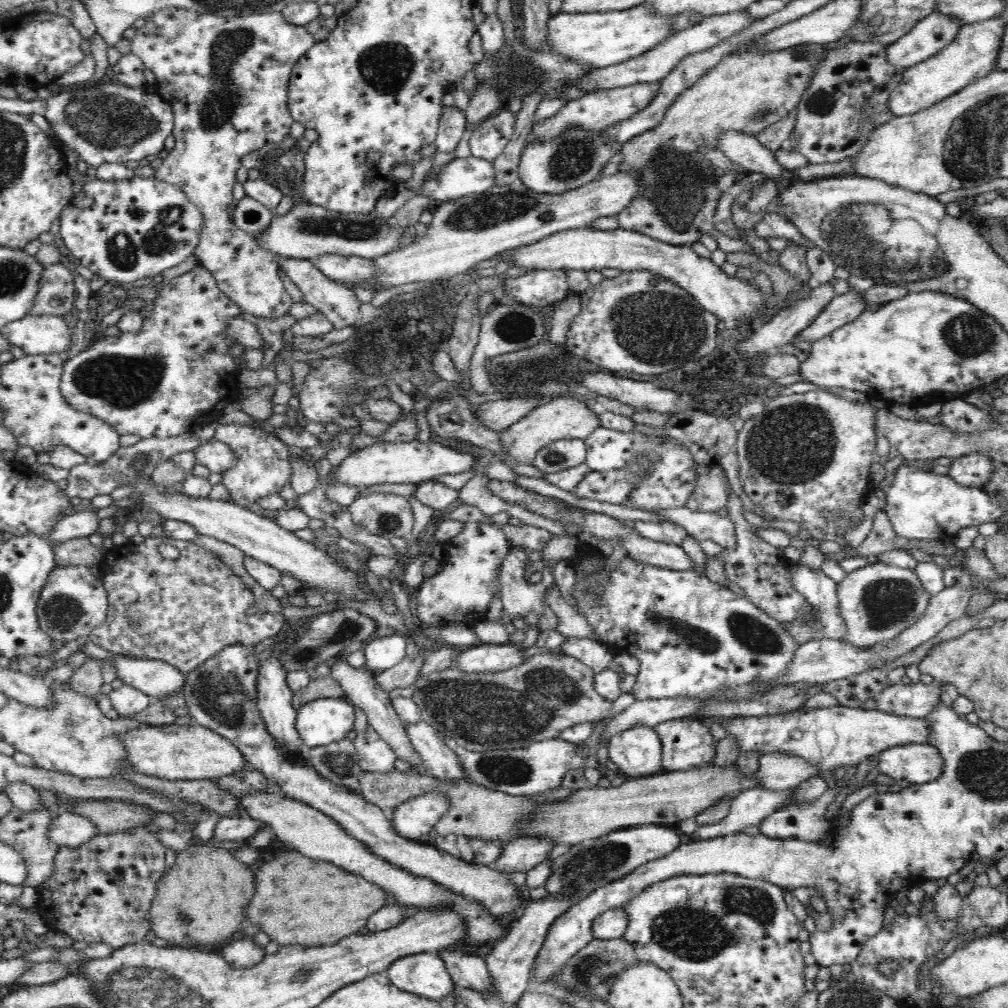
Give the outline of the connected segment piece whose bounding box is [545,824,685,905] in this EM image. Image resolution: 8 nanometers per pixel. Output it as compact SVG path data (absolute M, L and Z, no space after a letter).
M638 824L614 830L604 837L573 844L561 856L552 859L551 875L545 882L547 896L562 896L572 905L584 900L596 888L616 882L646 863L670 854L685 839L677 829L658 824Z

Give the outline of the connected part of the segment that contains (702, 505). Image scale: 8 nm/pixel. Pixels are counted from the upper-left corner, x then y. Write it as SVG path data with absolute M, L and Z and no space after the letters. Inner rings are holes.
M714 465L706 476L697 476L696 489L685 504L694 512L718 512L727 506L730 482L721 465Z

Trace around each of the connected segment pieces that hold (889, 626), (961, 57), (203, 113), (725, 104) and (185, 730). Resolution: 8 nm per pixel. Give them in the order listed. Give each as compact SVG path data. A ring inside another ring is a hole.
M876 561L846 573L843 580L837 583L837 605L846 623L846 636L842 641L862 649L870 648L877 651L893 641L905 628L913 625L925 613L931 598L931 594L922 588L922 583L918 580L915 570Z
M996 17L960 27L955 39L947 47L941 48L924 62L904 69L900 82L887 100L888 108L895 116L916 114L994 71L1006 23Z
M166 7L160 9L158 12L147 16L142 22L136 25L135 37L131 40L131 53L140 57L147 68L152 70L155 79L156 92L166 101L170 103L174 111L174 124L172 136L174 136L175 146L168 152L168 156L163 160L160 168L155 170L154 178L173 184L179 188L184 195L188 197L188 201L196 205L202 215L204 215L204 226L200 232L200 240L196 246L195 255L198 258L199 264L206 268L210 275L216 280L216 285L229 296L242 310L253 314L254 316L278 318L284 316L292 306L292 298L288 295L284 284L278 277L278 261L276 255L267 252L260 247L259 242L250 234L242 231L236 224L233 224L233 218L230 214L229 204L233 200L232 187L238 176L238 168L241 166L242 156L252 152L253 150L261 149L269 142L281 143L284 137L290 132L290 126L295 120L291 115L291 110L288 106L288 84L291 76L293 64L306 52L316 40L308 30L302 26L294 23L289 23L281 12L271 13L250 13L248 16L226 17L216 16L214 13L198 13L196 11L184 10L182 8Z
M800 44L776 52L761 52L761 50L744 50L725 56L714 68L700 77L690 88L685 88L673 100L673 103L664 113L664 118L653 128L641 132L633 139L627 140L619 150L622 153L622 163L619 172L631 170L642 179L645 191L630 201L624 212L618 212L614 218L618 221L619 229L633 231L666 244L676 246L691 246L698 242L704 234L713 235L719 248L725 253L744 252L755 255L758 259L770 265L779 264L780 253L770 249L766 252L757 252L751 245L741 239L725 236L716 228L716 212L722 194L722 189L716 181L714 172L718 168L704 157L704 148L718 148L716 138L720 132L735 130L748 136L758 136L764 128L780 122L792 110L797 108L803 92L809 85L815 68L821 63L830 49L825 44Z
M197 722L189 726L164 724L120 735L129 762L138 772L166 780L219 779L250 768L244 754L228 738Z

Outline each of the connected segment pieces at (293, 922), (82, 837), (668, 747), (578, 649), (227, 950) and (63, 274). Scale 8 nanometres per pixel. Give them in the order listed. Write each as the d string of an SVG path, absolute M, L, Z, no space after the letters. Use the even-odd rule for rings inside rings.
M286 850L273 860L259 862L254 870L255 893L245 908L245 918L250 924L260 926L272 942L281 946L324 946L336 944L345 936L358 933L365 926L368 917L392 902L379 886L368 882L361 876L350 874L339 866L323 860L308 858L298 851Z
M64 812L64 814L58 815L56 820L52 820L48 838L59 844L60 847L76 848L98 834L100 833L92 821L88 821L78 814Z
M701 718L668 720L656 724L653 728L662 741L662 767L665 772L700 768L710 765L712 758L716 758L717 743L710 733L710 729L703 726Z
M568 637L561 645L563 655L570 655L582 661L595 674L608 669L612 660L612 651L592 638Z
M252 936L235 937L222 947L222 958L232 968L251 968L264 960L264 948L252 942Z
M60 263L46 266L40 280L40 288L25 316L64 316L68 312L75 312L76 296L74 278L70 271Z

